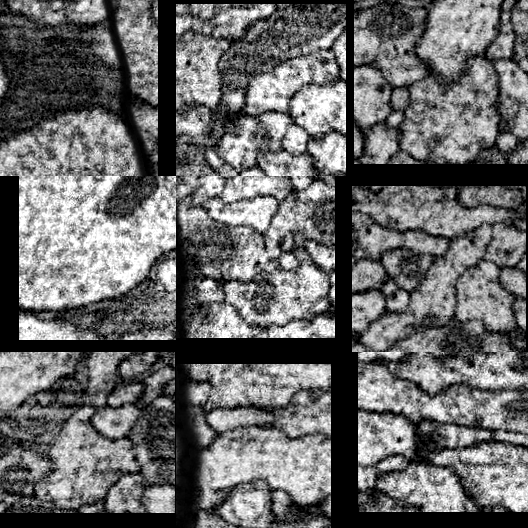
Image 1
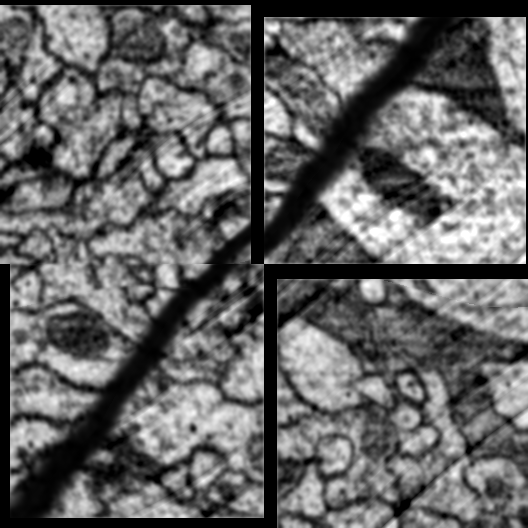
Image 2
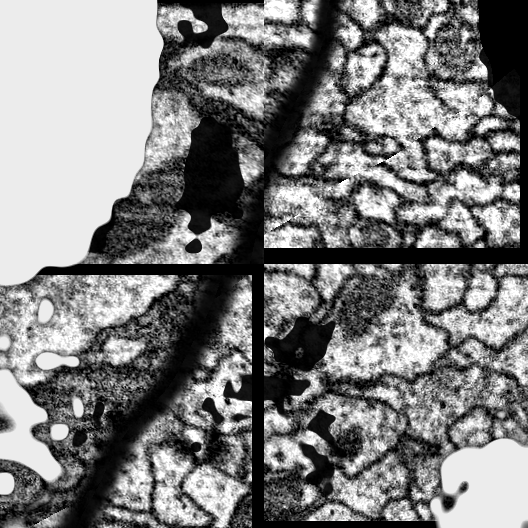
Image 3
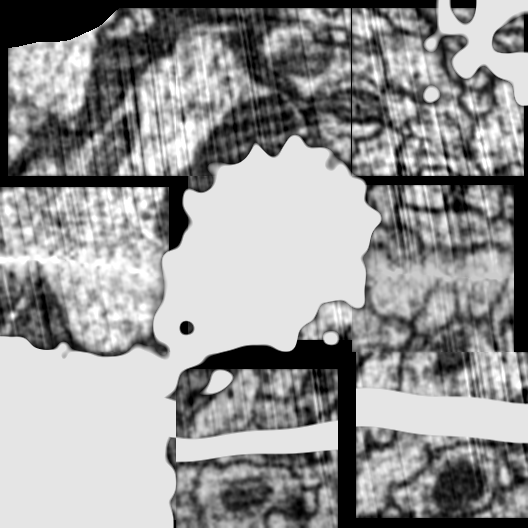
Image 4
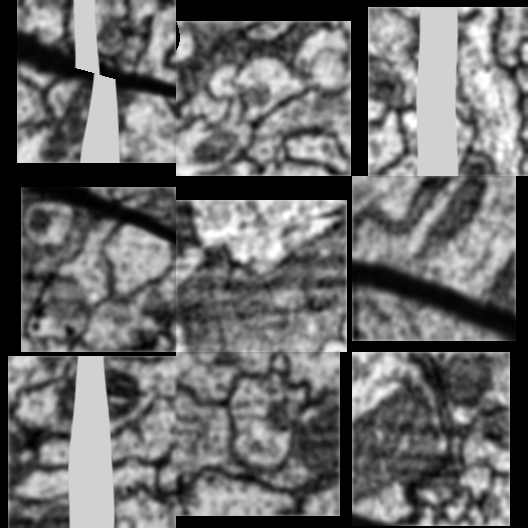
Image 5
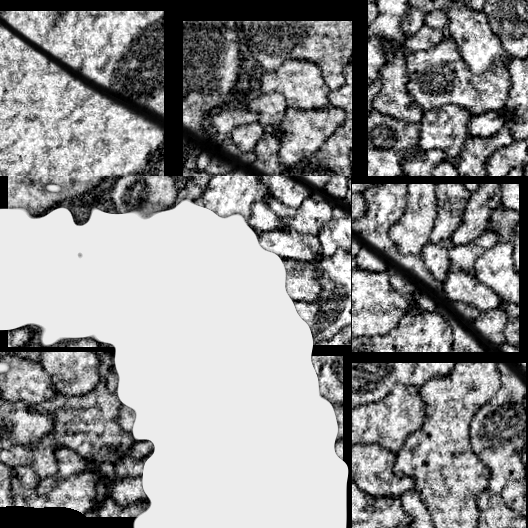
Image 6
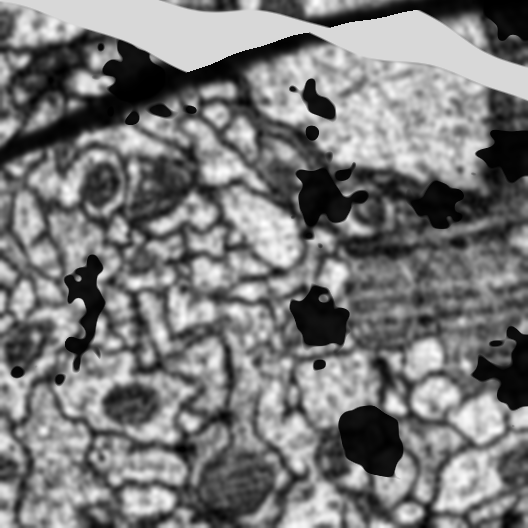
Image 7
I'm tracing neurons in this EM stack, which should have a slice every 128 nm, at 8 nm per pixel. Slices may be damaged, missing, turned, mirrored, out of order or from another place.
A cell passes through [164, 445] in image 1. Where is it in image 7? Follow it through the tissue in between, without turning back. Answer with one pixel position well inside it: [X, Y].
[346, 392]

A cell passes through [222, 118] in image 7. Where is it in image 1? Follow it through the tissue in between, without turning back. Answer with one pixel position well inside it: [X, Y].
[245, 137]

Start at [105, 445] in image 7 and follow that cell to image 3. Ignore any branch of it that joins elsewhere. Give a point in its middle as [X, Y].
[390, 479]

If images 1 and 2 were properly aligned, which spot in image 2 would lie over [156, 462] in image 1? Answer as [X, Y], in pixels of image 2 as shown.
[388, 486]

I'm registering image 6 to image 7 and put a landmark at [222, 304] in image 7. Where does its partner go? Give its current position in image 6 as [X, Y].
[297, 253]

